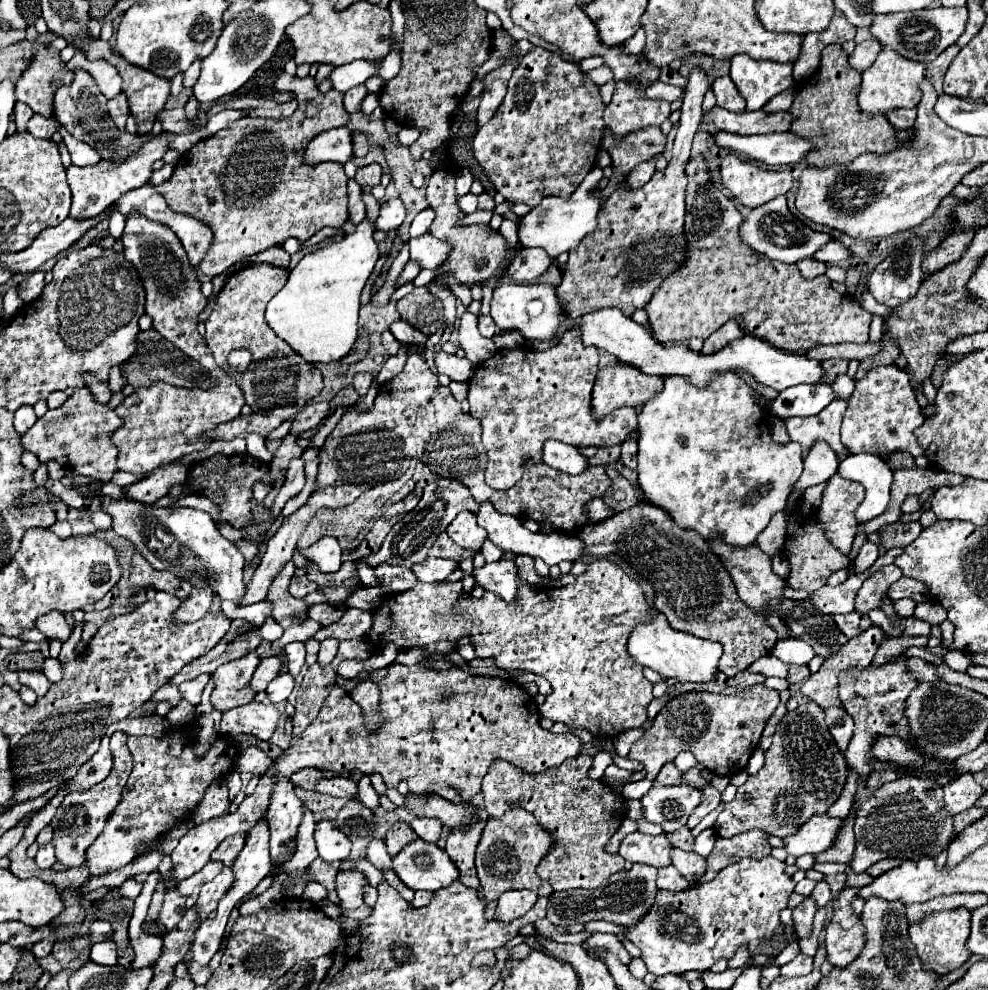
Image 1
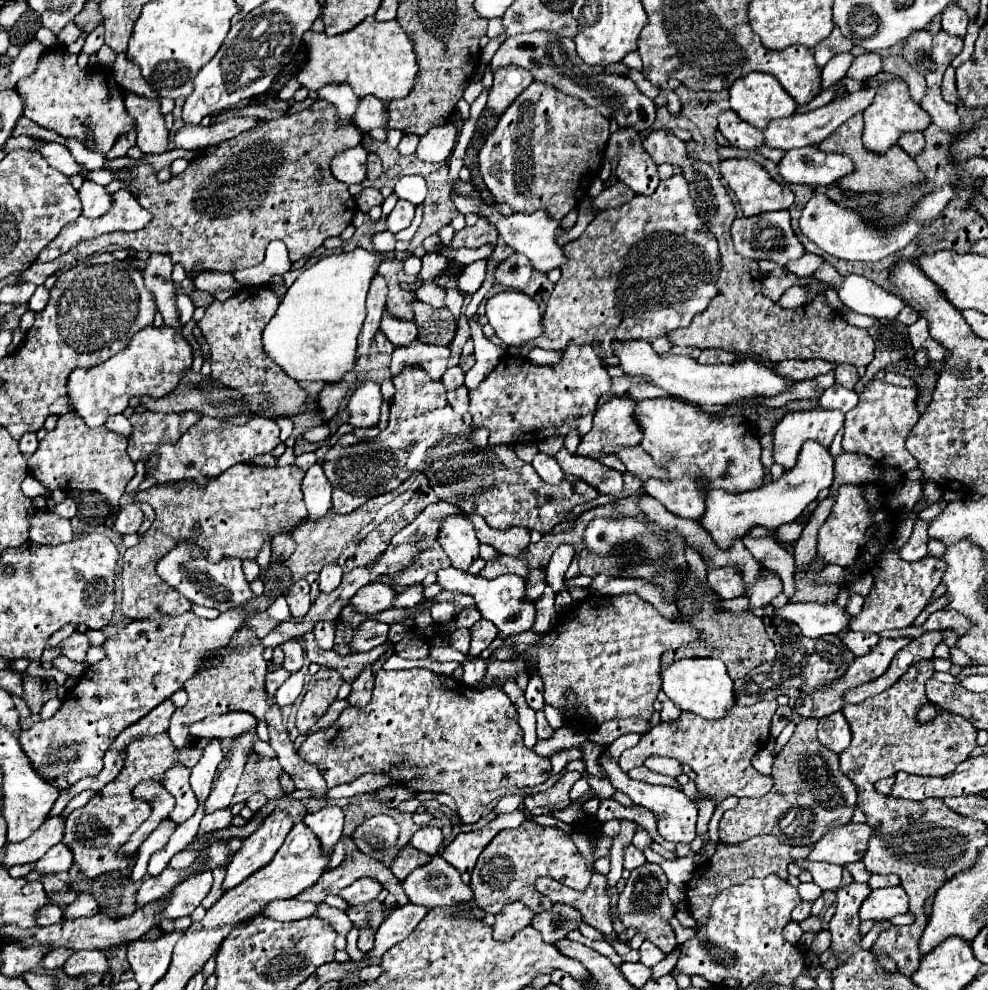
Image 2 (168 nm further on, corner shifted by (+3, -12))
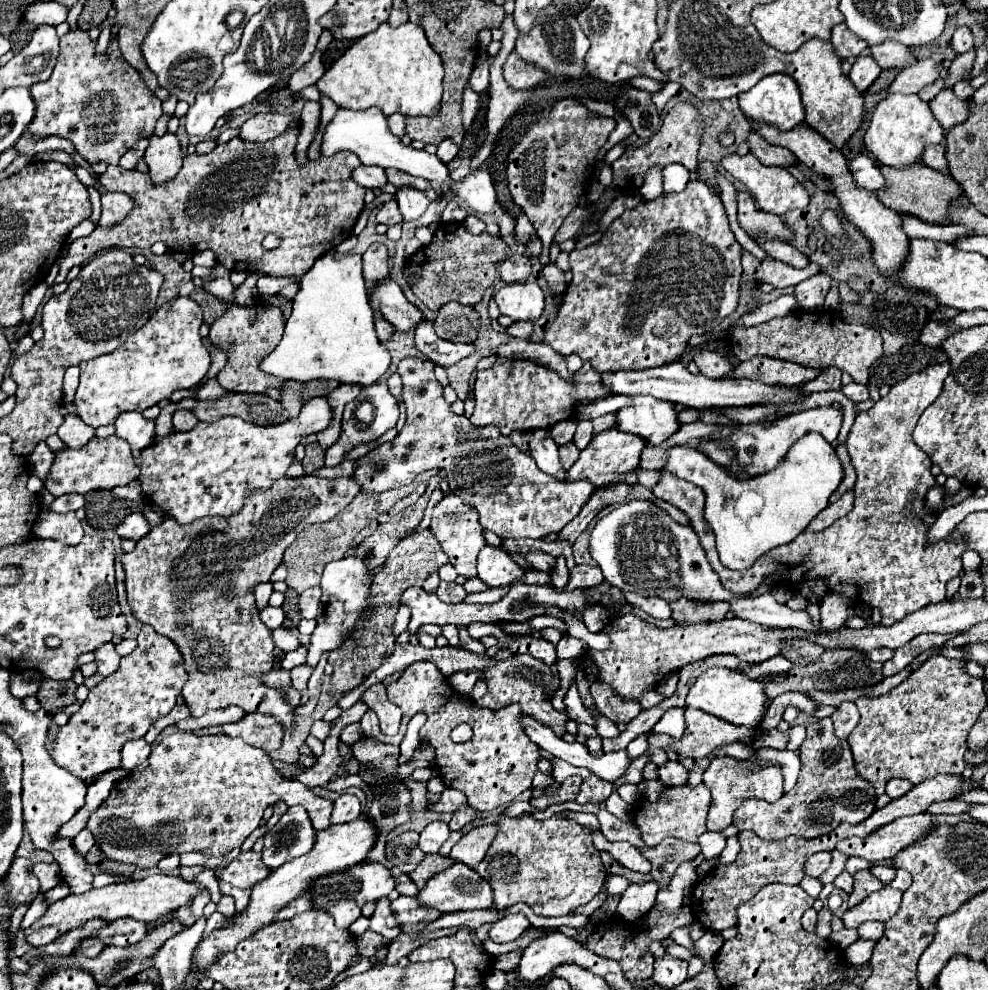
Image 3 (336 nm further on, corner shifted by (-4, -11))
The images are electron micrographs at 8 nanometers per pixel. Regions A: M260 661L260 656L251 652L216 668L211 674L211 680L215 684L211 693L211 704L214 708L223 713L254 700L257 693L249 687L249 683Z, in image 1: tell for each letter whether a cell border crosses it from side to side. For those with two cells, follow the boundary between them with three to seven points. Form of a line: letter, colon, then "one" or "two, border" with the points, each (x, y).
A: one

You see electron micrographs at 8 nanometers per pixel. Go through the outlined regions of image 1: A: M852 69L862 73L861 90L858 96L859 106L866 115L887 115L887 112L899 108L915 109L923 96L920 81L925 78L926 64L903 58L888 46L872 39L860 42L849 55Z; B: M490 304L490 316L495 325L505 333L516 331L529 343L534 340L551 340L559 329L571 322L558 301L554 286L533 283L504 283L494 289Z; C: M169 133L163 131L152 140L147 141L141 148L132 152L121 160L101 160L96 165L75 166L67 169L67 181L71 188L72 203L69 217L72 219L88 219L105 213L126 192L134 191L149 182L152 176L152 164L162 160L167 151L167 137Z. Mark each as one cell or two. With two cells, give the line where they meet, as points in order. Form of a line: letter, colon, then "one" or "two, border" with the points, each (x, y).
A: two, border (883, 46), (874, 61), (862, 73)
B: one
C: one

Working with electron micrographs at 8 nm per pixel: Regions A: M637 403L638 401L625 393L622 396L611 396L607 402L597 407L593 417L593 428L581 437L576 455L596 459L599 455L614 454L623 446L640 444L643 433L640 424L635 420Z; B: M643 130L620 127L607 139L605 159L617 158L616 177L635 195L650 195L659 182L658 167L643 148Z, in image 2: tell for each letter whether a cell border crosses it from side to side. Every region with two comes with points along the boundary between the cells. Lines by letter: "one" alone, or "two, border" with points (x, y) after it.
A: one
B: one

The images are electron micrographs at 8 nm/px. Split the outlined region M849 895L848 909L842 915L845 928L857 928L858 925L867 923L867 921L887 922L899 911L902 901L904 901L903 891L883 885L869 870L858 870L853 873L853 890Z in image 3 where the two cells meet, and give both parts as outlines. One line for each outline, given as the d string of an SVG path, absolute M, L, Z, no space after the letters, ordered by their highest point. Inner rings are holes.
M869 870L856 871L856 873L853 873L853 890L849 894L850 898L847 901L847 907L856 907L868 895L880 891L884 886Z
M884 886L880 891L868 895L856 907L846 909L842 915L843 926L857 928L867 921L887 922L899 911L902 901L904 901L903 891Z

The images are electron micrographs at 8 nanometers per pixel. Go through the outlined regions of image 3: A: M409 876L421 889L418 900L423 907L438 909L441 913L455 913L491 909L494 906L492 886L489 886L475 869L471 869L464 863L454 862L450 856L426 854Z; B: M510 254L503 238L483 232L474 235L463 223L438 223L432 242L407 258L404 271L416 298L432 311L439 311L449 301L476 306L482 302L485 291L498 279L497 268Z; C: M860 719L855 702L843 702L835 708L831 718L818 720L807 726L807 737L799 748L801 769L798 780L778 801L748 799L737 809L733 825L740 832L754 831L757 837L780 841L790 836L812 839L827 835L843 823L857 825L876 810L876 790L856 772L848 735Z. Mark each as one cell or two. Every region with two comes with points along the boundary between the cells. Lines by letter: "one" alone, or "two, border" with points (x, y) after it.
A: two, border (455, 862), (450, 867), (434, 874), (421, 889)
B: one
C: two, border (831, 718), (834, 733), (846, 740)

